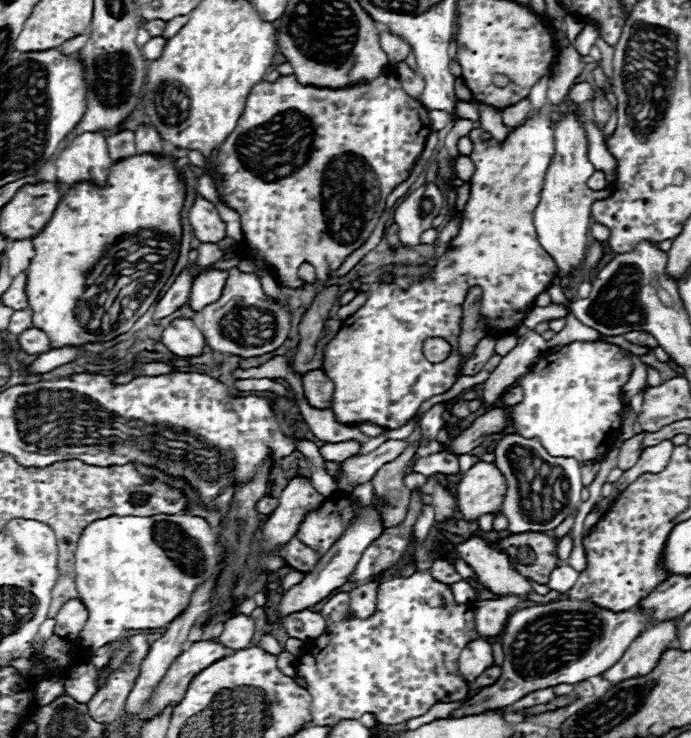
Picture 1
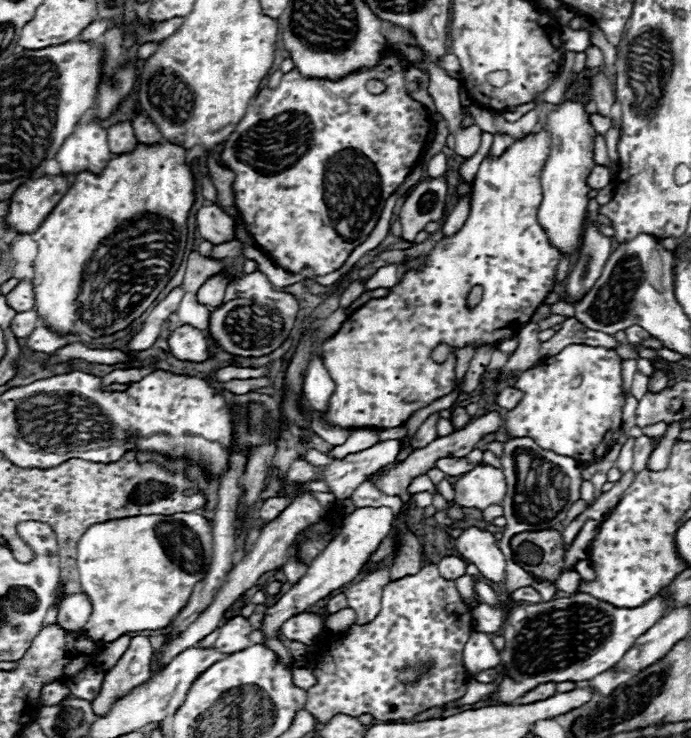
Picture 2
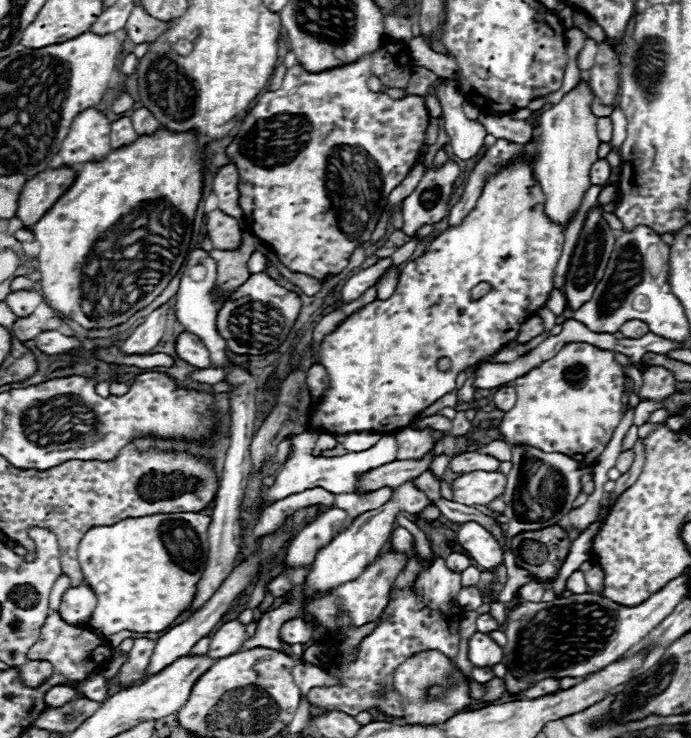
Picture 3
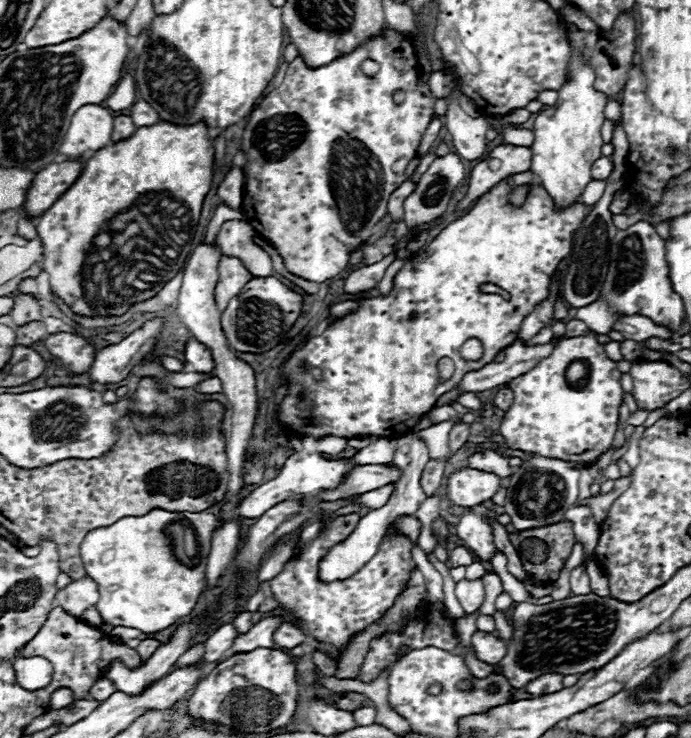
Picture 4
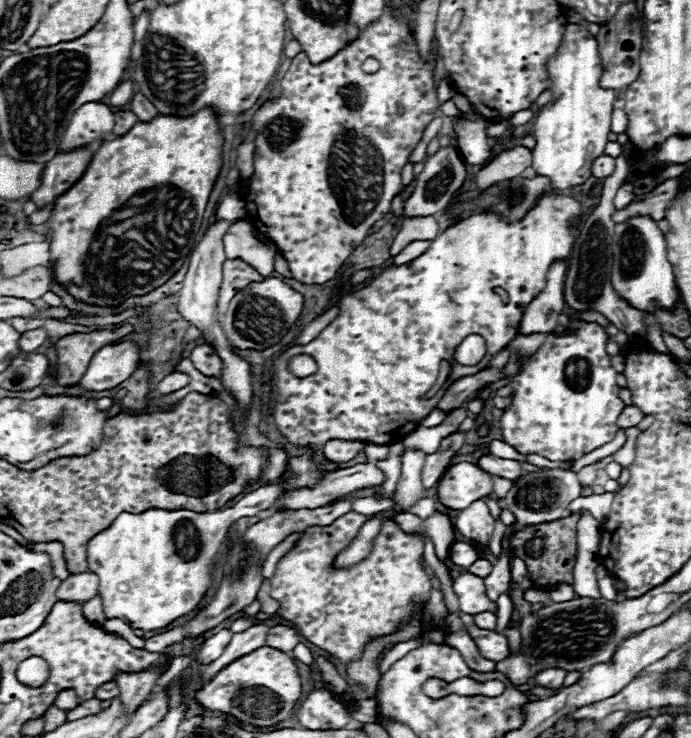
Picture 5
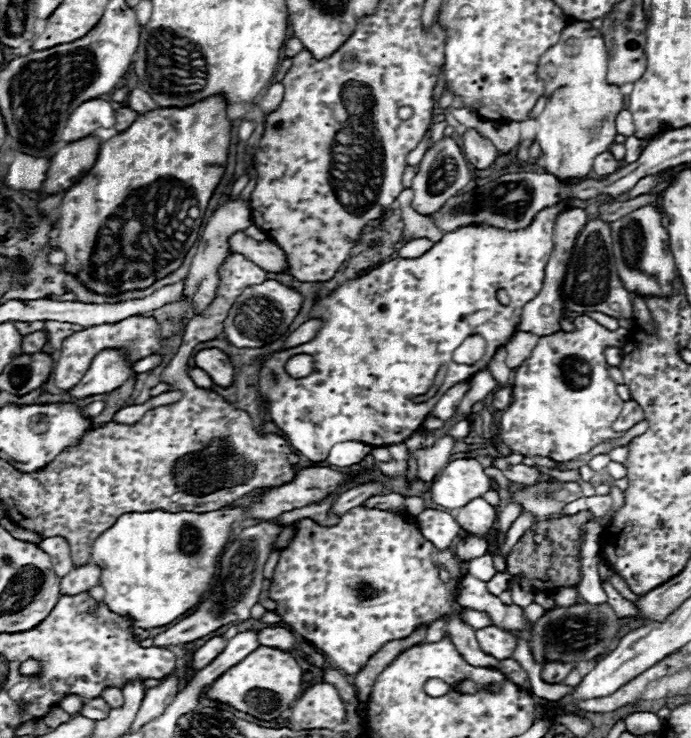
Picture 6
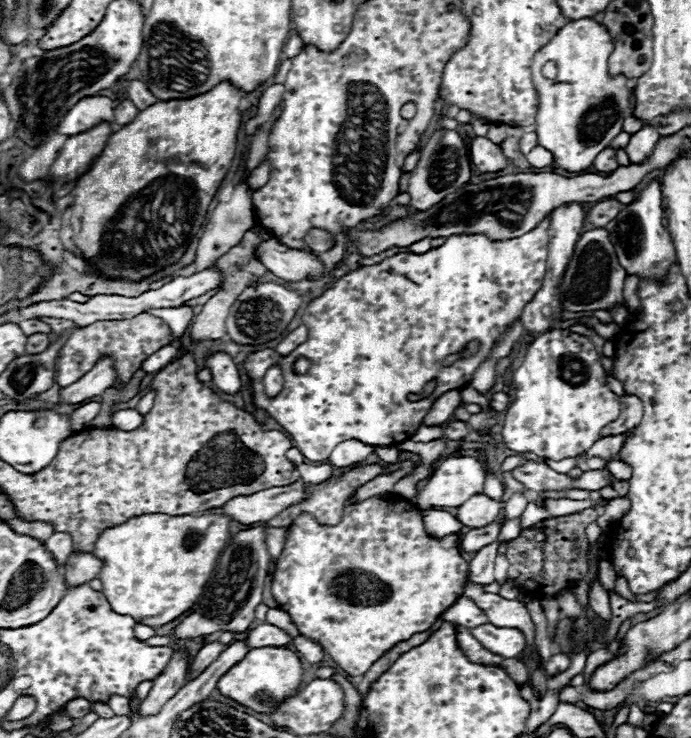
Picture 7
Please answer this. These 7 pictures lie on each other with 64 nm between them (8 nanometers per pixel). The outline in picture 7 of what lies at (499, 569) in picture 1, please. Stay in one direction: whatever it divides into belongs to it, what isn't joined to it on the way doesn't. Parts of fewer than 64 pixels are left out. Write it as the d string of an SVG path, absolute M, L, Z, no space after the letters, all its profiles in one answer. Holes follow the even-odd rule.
M482 492L482 494L474 494L472 498L468 498L464 506L458 506L456 518L468 528L482 528L490 524L492 520L496 520L500 510L502 510L502 502L496 502Z

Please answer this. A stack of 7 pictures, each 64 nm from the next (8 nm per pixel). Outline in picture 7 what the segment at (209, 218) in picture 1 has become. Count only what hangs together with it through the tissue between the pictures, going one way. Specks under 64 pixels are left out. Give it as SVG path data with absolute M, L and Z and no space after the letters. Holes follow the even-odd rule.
M276 238L262 242L256 254L260 254L260 262L272 274L288 282L320 280L324 276L324 266L312 252L292 250L280 244Z

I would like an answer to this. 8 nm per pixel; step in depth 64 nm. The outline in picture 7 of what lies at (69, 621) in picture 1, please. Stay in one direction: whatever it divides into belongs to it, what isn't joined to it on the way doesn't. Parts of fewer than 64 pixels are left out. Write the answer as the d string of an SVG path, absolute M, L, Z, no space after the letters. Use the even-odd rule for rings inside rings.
M72 552L68 556L68 566L66 566L66 586L78 586L84 582L90 582L100 574L102 562L92 554L92 552Z

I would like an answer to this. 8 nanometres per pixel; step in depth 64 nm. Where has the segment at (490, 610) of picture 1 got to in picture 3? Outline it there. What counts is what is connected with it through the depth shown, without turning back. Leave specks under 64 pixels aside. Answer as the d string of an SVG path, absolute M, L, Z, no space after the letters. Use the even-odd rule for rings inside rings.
M528 582L520 588L520 598L528 600L528 602L540 602L542 594L544 594L544 588L538 582ZM482 614L482 616L478 618L478 632L488 634L488 632L492 632L494 630L498 630L496 620L494 620L490 614Z

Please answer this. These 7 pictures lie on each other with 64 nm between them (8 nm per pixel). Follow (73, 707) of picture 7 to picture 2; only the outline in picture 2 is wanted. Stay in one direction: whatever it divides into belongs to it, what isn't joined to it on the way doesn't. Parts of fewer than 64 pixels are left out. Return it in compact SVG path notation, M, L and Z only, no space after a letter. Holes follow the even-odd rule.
M52 682L52 684L46 684L42 688L40 700L42 700L44 706L56 706L56 702L62 702L68 696L70 696L70 688L68 686L64 686L62 682Z

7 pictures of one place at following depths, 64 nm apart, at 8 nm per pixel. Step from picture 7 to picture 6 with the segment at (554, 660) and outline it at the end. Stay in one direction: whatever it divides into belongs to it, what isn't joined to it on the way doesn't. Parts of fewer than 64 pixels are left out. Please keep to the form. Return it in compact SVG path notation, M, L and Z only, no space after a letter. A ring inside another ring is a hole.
M548 662L542 670L542 680L548 684L560 684L560 682L564 682L564 678L568 676L570 670L572 670L572 666L568 666L564 662Z

